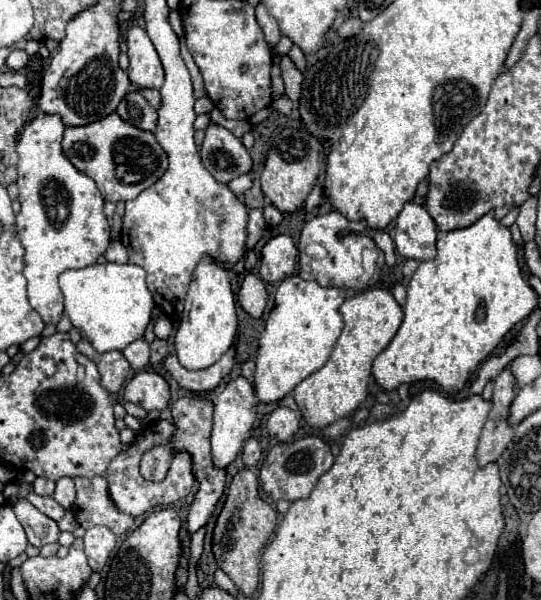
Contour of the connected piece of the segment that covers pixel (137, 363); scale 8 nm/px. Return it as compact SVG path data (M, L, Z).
M143 339L133 341L131 345L127 345L127 347L123 349L123 355L125 355L125 359L129 361L129 365L131 365L135 371L141 371L141 369L145 369L145 365L149 363L149 345L147 345Z

